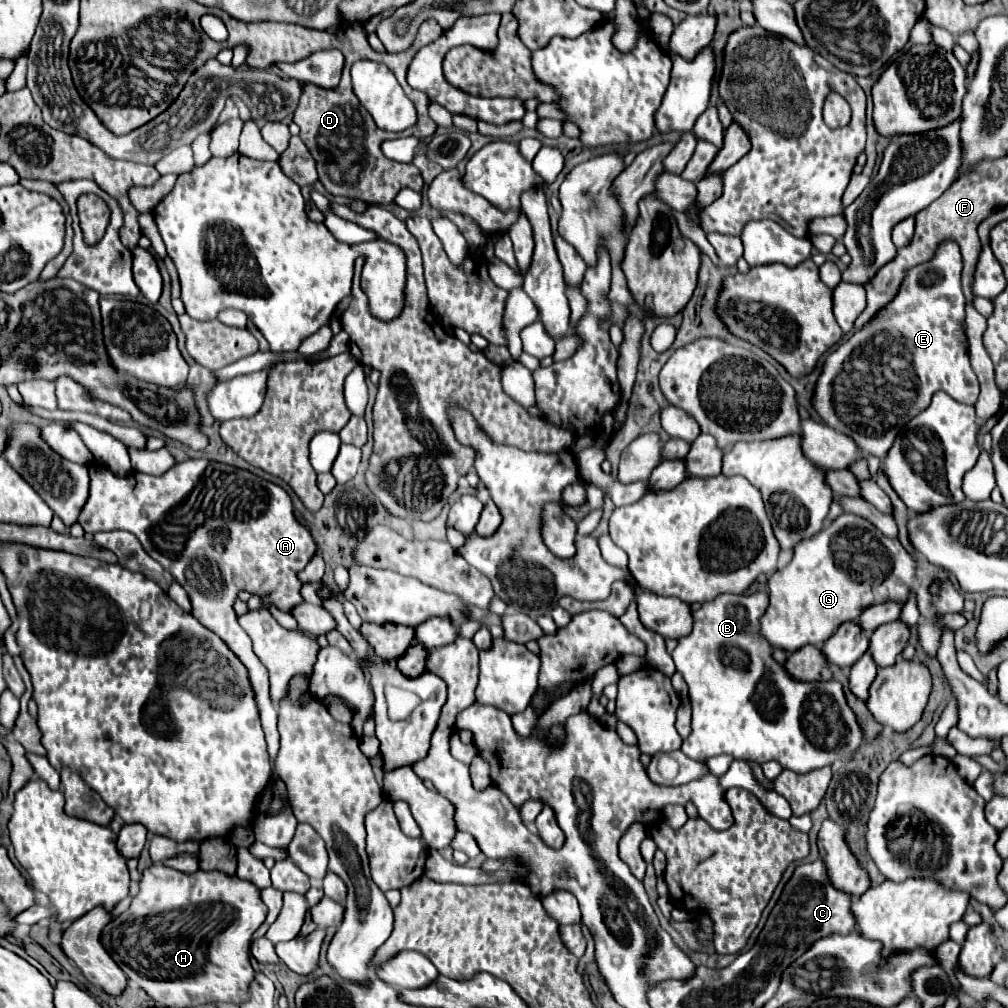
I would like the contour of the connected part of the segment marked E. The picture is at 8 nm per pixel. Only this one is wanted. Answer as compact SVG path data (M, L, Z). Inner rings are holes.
M942 242L930 262L910 268L900 286L900 292L888 306L884 306L862 330L854 332L826 358L822 374L816 382L812 406L828 426L846 436L852 436L852 440L856 440L856 446L866 456L884 458L900 428L904 428L908 420L928 408L932 394L938 390L946 392L956 402L968 406L976 404L978 378L970 366L966 340L960 332L960 322L966 316L966 302L960 288L960 272L962 258L958 244Z

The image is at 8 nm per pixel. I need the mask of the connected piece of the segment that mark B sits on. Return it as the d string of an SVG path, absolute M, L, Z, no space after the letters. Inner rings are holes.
M756 590L752 594L720 594L716 600L706 602L696 612L692 612L692 618L694 618L692 632L688 636L680 638L676 650L672 652L676 670L682 674L682 678L688 684L688 690L690 690L688 694L690 694L690 704L692 704L692 732L682 742L680 750L692 760L704 760L704 758L720 756L720 754L728 754L736 760L750 760L750 762L758 762L758 764L768 762L768 760L776 760L776 762L782 764L782 768L788 768L796 774L804 774L804 772L810 772L810 770L816 770L816 768L822 768L822 766L830 766L832 762L836 762L840 758L850 760L852 754L862 744L862 730L856 724L856 718L854 718L852 710L846 704L842 686L834 680L830 680L830 682L810 682L810 684L808 682L796 682L786 674L782 664L772 660L772 646L766 640L762 640L760 634L758 634L758 622L760 622L760 616L766 612L766 608L768 608L768 594L762 592L762 590Z

